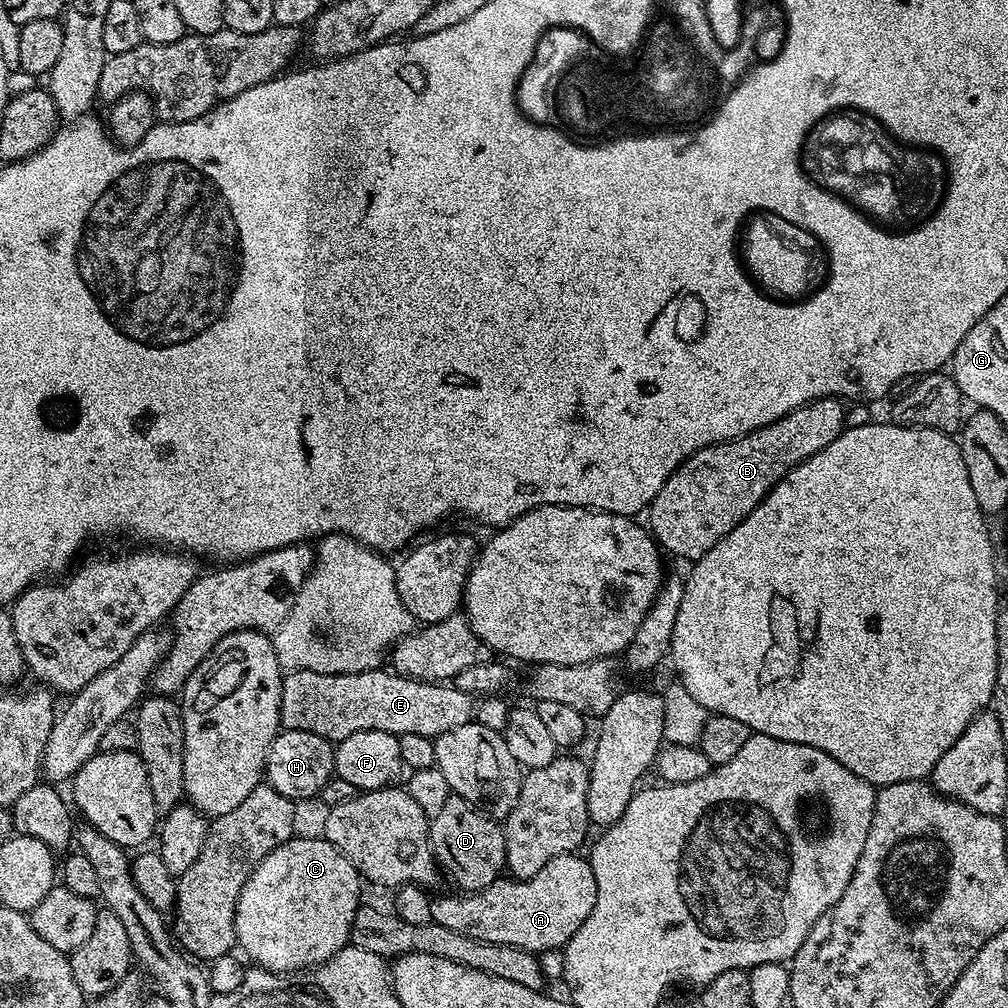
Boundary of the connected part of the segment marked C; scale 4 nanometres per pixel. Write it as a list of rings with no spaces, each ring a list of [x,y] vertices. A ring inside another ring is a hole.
[[[287,840],[262,858],[246,886],[242,886],[242,894],[238,894],[234,926],[239,951],[249,961],[252,959],[253,965],[270,972],[289,973],[315,968],[349,943],[354,914],[362,903],[360,884],[360,873],[328,840]]]

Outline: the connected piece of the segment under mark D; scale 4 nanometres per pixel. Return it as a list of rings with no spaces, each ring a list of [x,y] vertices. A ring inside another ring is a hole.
[[[455,794],[446,798],[442,810],[431,817],[428,840],[432,843],[437,861],[446,869],[447,879],[449,876],[460,887],[457,889],[461,893],[483,893],[484,888],[491,886],[505,871],[506,842],[503,827],[466,798]]]

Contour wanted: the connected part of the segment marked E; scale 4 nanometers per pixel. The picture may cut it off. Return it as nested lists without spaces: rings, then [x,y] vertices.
[[[309,668],[289,671],[282,686],[281,725],[339,742],[362,730],[382,730],[391,736],[422,734],[435,738],[473,723],[477,701],[470,694],[448,682],[411,680],[395,671],[384,671],[337,676],[318,674]]]

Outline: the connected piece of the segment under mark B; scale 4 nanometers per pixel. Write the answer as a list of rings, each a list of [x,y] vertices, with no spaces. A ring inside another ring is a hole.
[[[823,396],[745,436],[726,444],[711,444],[688,457],[670,474],[646,509],[646,524],[657,545],[687,562],[701,560],[764,501],[764,495],[788,471],[818,454],[818,450],[826,450],[840,436],[846,427],[845,411],[843,399]]]

